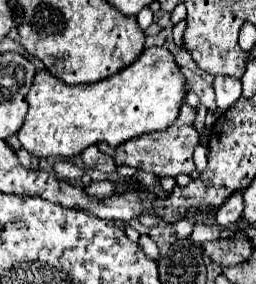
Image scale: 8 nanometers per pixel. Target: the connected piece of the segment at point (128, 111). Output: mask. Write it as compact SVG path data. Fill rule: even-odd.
M164 46L146 48L134 64L94 84L68 86L52 72L42 70L36 74L26 96L30 110L18 132L18 140L36 158L34 164L48 156L72 158L98 142L118 146L146 132L166 130L178 118L186 94L188 82L174 54Z

